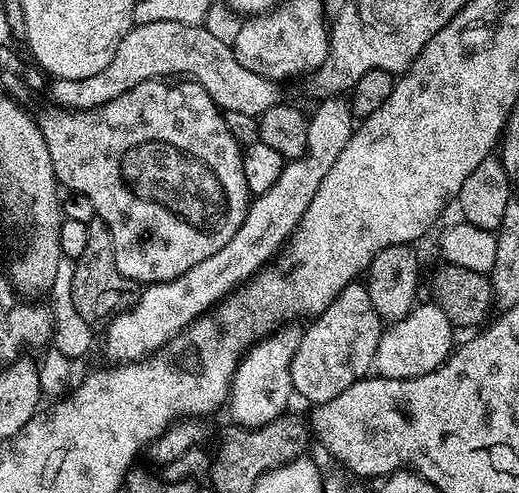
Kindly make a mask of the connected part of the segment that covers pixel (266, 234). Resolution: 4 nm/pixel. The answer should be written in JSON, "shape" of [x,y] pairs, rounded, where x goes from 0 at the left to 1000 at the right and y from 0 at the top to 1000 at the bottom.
{"shape":[[[663,195],[628,197],[605,229],[593,231],[595,256],[592,258],[592,298],[582,318],[551,325],[545,347],[530,371],[522,371],[516,387],[493,394],[480,410],[480,426],[472,430],[468,452],[453,477],[445,477],[432,501],[422,501],[414,517],[391,525],[391,533],[376,533],[368,550],[345,558],[328,570],[299,570],[277,580],[268,600],[247,625],[216,645],[200,661],[202,667],[202,716],[218,736],[254,736],[289,722],[314,708],[326,692],[358,669],[382,643],[397,637],[410,621],[430,611],[449,588],[486,564],[499,548],[507,546],[534,511],[543,511],[545,499],[570,469],[574,452],[615,387],[615,371],[622,371],[622,355],[638,347],[638,339],[649,335],[653,306],[669,298],[669,290],[680,284],[684,268],[684,239],[680,223],[672,219],[672,207]]]}

